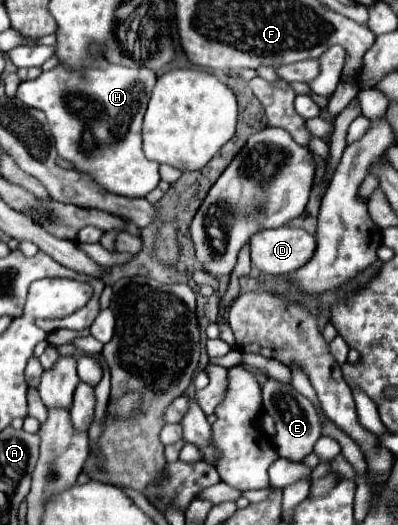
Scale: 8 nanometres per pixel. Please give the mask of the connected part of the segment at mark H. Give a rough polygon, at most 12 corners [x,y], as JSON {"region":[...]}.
{"region":[[104,58],[58,64],[16,98],[46,114],[58,156],[98,186],[144,198],[156,84]]}

